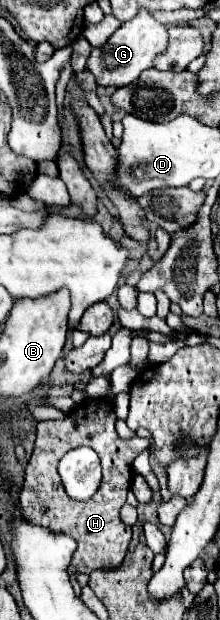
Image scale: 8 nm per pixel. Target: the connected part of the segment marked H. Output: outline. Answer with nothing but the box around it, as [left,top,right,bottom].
[20,398,150,574]

